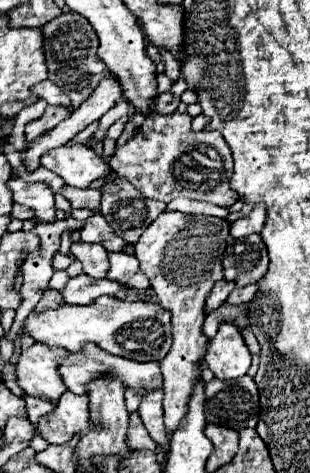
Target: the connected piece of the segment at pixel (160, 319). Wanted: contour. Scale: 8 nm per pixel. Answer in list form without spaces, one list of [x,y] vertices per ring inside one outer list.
[[[101,296],[87,306],[61,304],[61,308],[29,314],[27,326],[31,336],[47,346],[61,346],[69,352],[81,352],[87,342],[97,344],[105,352],[129,360],[157,360],[161,362],[171,348],[171,314],[151,302],[127,302],[113,296]]]

